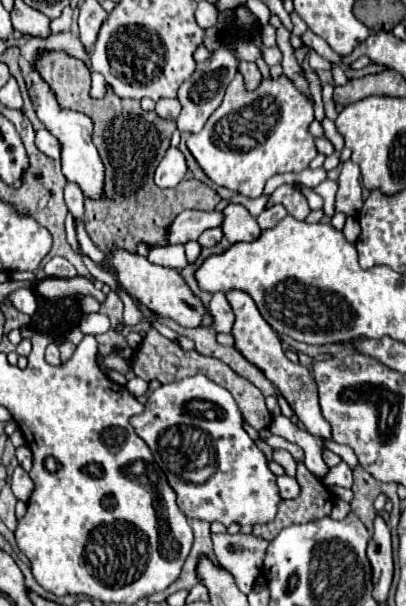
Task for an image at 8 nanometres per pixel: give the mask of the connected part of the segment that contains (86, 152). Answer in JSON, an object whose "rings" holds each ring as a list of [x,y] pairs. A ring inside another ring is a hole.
{"rings":[[[31,70],[27,76],[29,94],[33,100],[33,108],[37,118],[45,124],[45,128],[59,140],[61,144],[61,166],[67,180],[77,182],[87,198],[101,198],[101,186],[103,186],[103,162],[99,158],[99,152],[91,140],[93,136],[93,120],[81,112],[73,112],[67,108],[61,108],[55,94],[47,86],[47,82],[37,74],[37,70]]]}

